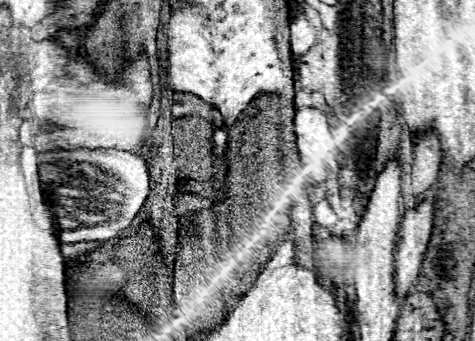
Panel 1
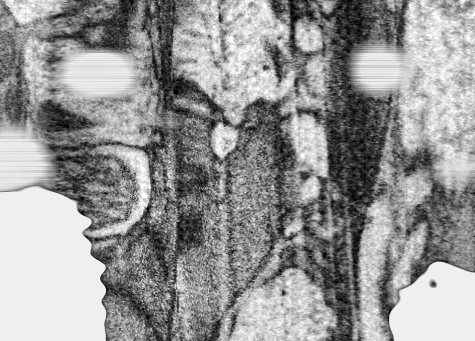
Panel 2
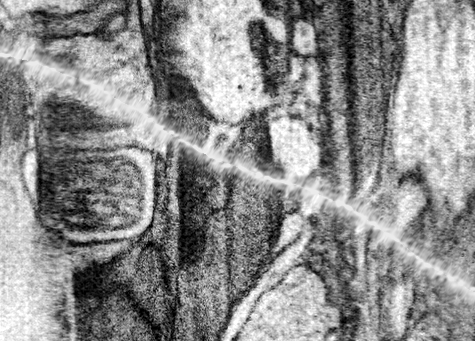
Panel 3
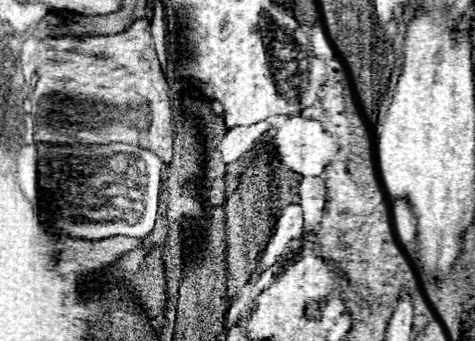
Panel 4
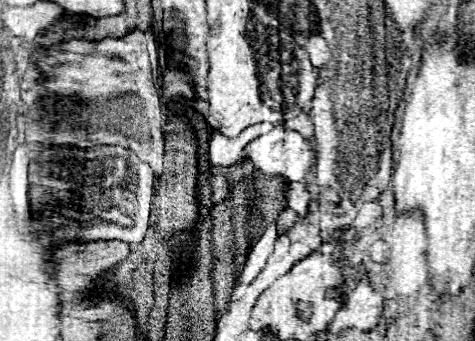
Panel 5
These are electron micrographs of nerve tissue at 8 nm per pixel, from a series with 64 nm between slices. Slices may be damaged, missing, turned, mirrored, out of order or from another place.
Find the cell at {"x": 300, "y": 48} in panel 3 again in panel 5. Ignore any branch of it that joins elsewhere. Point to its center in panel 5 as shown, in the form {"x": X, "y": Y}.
{"x": 318, "y": 53}

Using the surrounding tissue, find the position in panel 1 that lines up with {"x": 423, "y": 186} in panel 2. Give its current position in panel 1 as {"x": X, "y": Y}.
{"x": 427, "y": 182}

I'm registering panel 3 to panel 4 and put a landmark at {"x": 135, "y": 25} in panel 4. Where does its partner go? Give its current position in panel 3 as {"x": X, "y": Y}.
{"x": 123, "y": 25}

